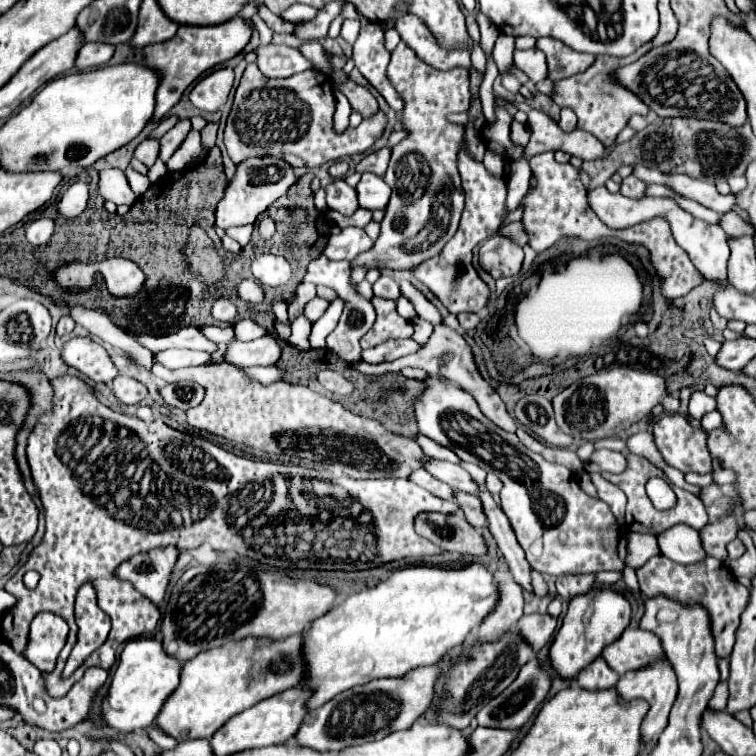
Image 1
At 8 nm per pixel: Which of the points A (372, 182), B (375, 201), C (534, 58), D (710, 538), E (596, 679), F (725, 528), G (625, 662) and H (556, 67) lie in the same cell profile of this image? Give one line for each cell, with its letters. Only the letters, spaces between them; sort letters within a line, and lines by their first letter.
A B
C
D F
E
G
H

